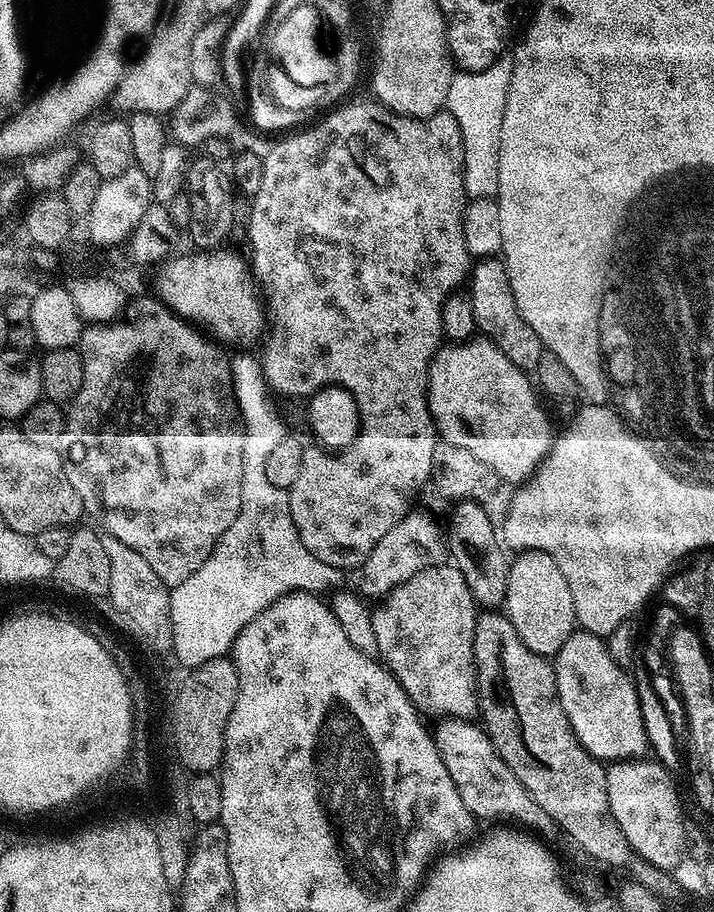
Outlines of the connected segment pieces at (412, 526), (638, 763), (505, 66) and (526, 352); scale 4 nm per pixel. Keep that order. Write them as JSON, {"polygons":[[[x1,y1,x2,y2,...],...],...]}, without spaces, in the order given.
{"polygons":[[[410,510,397,524,390,526,390,530,386,530,386,534,378,542,378,546,374,546,374,550,370,550,370,554,364,559,364,577,360,580,359,591,365,597,383,598,402,582,414,578,414,574,445,563,445,529,430,513,416,511]],[[655,759,617,760,607,765,606,794,610,798,610,814,614,814,614,822,618,822,628,846,646,862,669,870,679,869,684,859,680,854,680,821,674,800,676,793,678,793,678,788,674,783,673,773]],[[505,54,486,70,457,71,450,82,446,110,462,130,464,147,464,190,469,197,495,197,498,190,498,158,502,138,502,114,506,114,506,94,510,90,512,57]],[[477,259,466,281,466,295,470,298,470,306,474,306,474,322,479,335,498,350,502,350,502,354,506,354,506,358,510,358,514,366,518,366,523,372,529,374,535,373,538,358,542,358,546,349,544,343,538,338,538,334,530,330,530,326,522,318,514,302,514,294,510,290,510,278,504,268,503,259]]]}

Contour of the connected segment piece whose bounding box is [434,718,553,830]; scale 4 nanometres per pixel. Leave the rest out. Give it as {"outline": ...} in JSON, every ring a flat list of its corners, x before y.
{"outline":[[444,718,437,723,440,725,434,728,438,754,450,773,450,778,454,779,455,788,468,812,477,819,506,816,514,819,511,821,534,830,551,827,553,823,549,815,534,802,532,796,510,770,510,766,506,766,503,758,496,753,488,733,479,723,472,723,476,722,469,719]]}

